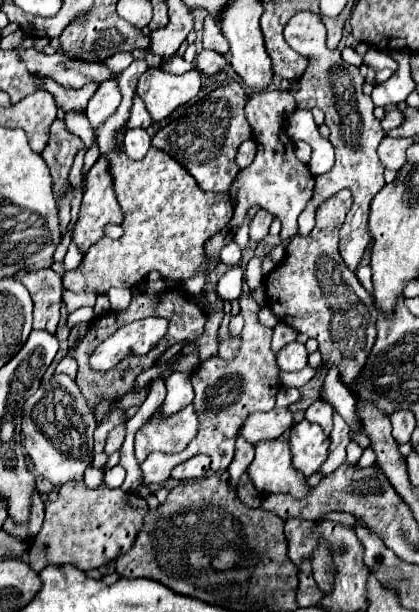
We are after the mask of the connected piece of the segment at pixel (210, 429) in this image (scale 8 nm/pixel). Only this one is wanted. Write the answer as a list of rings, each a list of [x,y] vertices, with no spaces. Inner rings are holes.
[[[242,296],[240,298],[240,314],[244,318],[244,330],[242,330],[242,348],[240,356],[232,360],[232,364],[220,364],[220,358],[210,358],[206,360],[198,372],[192,374],[192,386],[196,392],[194,398],[194,408],[196,414],[200,416],[200,432],[188,444],[186,450],[178,454],[164,454],[160,452],[152,453],[142,464],[142,482],[144,484],[160,484],[168,480],[170,470],[180,464],[190,460],[192,456],[206,454],[212,458],[212,472],[222,474],[230,466],[234,458],[234,442],[240,426],[244,420],[254,414],[254,412],[268,412],[274,408],[276,392],[280,390],[278,382],[278,366],[274,362],[274,352],[270,350],[270,338],[272,338],[272,328],[266,328],[258,320],[258,312],[262,306],[252,298],[252,296]],[[278,384],[278,386],[276,386]]]

